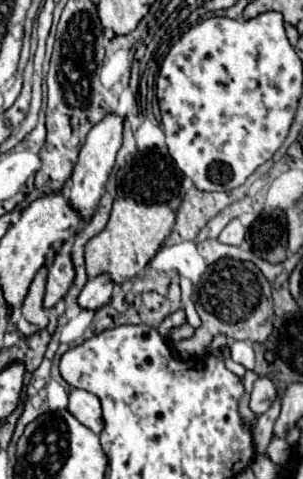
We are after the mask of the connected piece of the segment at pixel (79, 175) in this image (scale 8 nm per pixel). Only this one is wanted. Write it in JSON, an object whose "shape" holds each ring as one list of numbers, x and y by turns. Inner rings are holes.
{"shape":[[108,113,100,123,96,123,90,129,86,143,80,149,80,159,78,159,74,173,72,173,74,183,72,183,72,191,70,191,70,201,80,211,84,221,88,221,92,217,92,213,94,213,94,209,96,209,102,193,104,193,104,183,110,175,116,153,122,145,122,127,124,127,124,119,118,113]]}

